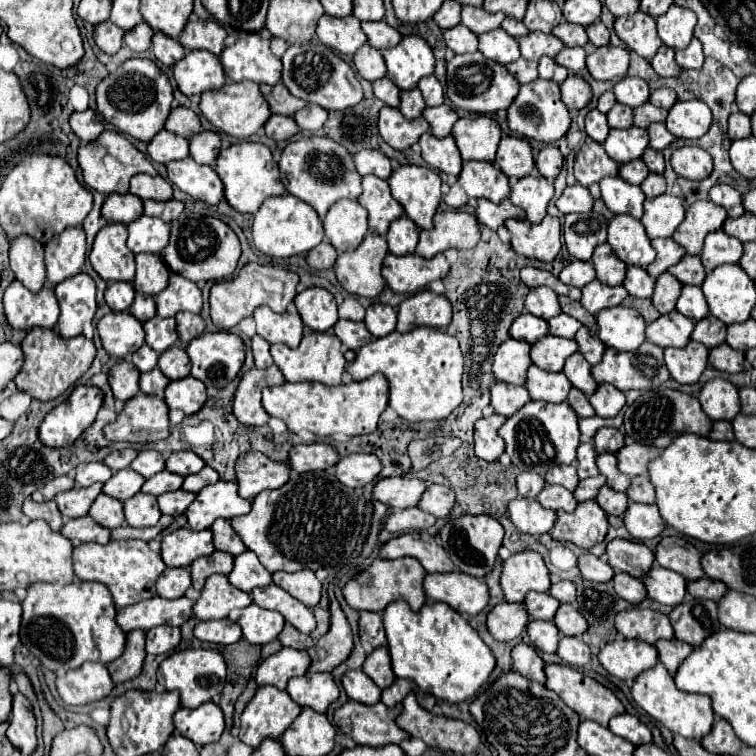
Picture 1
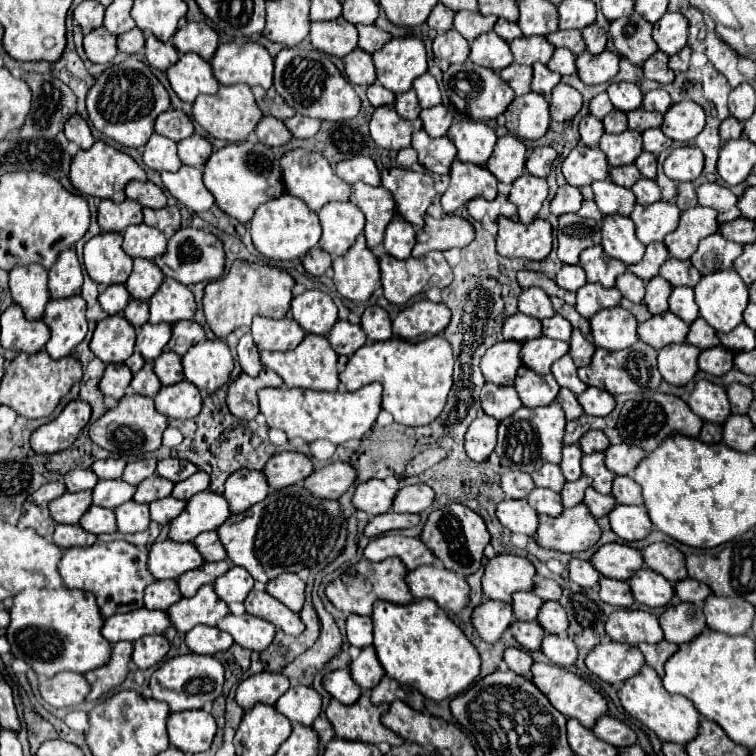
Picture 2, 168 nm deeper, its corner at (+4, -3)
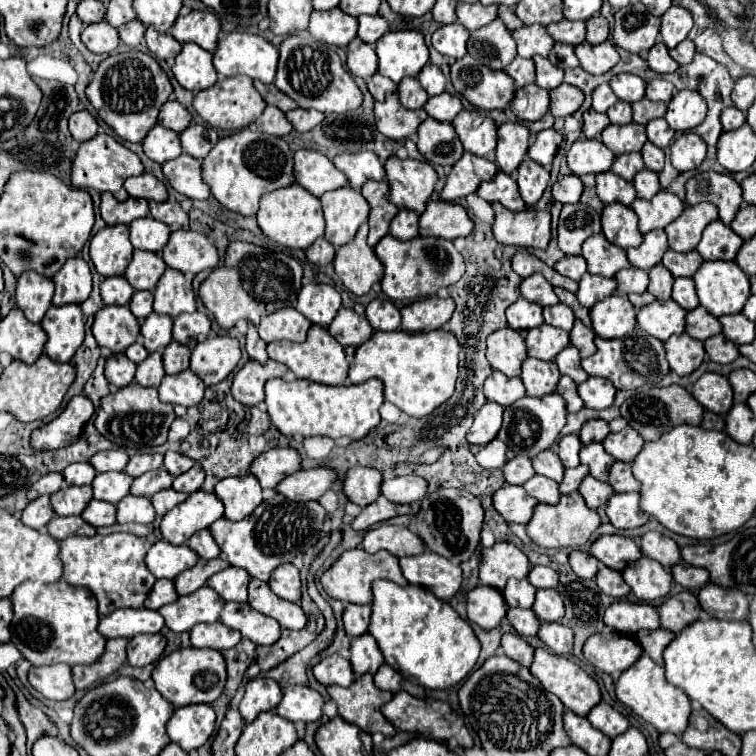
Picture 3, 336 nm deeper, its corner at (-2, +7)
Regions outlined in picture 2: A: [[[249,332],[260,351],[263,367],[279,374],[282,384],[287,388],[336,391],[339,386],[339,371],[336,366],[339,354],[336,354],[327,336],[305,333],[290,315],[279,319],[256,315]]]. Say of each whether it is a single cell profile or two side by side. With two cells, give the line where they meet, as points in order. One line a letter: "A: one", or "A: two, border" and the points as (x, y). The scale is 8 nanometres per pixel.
A: two, border (305, 333), (301, 340), (291, 349), (262, 349), (260, 351)

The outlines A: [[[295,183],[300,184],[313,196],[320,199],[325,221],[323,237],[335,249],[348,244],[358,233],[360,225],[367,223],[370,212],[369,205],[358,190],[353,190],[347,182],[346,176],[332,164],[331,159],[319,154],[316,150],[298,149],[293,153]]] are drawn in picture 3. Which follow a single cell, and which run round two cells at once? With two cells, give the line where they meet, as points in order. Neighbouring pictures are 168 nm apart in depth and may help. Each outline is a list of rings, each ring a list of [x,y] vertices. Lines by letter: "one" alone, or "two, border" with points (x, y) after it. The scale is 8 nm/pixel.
A: two, border (349, 185), (330, 189), (319, 198)

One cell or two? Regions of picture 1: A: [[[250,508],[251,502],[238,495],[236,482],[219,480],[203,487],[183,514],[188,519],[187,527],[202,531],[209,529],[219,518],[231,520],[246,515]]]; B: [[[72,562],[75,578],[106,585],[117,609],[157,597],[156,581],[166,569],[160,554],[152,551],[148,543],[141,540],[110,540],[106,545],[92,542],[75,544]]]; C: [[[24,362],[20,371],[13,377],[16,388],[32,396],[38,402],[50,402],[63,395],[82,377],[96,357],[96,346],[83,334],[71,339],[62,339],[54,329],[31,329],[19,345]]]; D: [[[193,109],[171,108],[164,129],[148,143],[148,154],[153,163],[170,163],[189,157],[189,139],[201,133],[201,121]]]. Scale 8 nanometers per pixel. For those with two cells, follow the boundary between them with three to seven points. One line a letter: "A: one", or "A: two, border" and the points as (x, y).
A: one
B: one
C: one
D: two, border (165, 128), (184, 136), (188, 140)

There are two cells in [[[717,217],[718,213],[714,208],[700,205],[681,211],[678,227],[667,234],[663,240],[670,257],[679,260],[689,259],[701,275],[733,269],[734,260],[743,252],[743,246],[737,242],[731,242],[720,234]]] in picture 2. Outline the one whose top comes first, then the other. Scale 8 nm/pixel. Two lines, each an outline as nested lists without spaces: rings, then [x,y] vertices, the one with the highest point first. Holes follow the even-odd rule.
[[[694,206],[681,211],[678,227],[664,237],[671,258],[690,259],[700,240],[719,232],[718,213],[714,208]]]
[[[716,232],[702,238],[696,252],[689,259],[701,275],[712,274],[721,270],[733,269],[733,263],[743,252],[743,246],[731,242]]]

